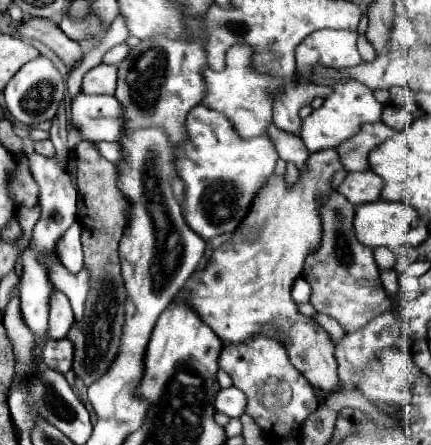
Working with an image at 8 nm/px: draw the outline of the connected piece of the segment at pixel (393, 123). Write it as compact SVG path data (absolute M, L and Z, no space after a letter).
M390 104L390 106L384 106L382 122L388 124L390 128L394 128L394 130L404 130L408 126L408 122L410 122L410 114L408 114L408 110Z

